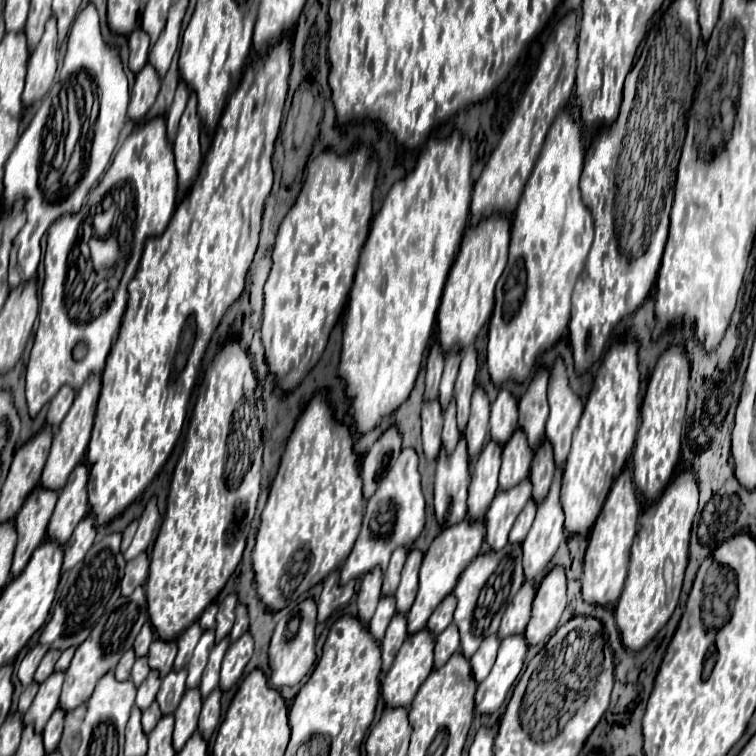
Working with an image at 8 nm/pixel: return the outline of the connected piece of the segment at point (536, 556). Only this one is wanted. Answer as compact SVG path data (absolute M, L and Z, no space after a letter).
M555 471L547 497L537 505L535 521L523 541L523 569L525 577L533 581L551 561L559 543L565 539L563 509L559 505L561 471Z

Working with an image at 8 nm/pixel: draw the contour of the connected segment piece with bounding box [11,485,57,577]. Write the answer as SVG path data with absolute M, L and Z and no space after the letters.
M37 485L27 497L27 505L19 509L19 517L15 517L17 549L11 567L13 577L23 571L31 553L47 537L47 523L51 519L55 501L57 501L57 491L43 489L41 485Z

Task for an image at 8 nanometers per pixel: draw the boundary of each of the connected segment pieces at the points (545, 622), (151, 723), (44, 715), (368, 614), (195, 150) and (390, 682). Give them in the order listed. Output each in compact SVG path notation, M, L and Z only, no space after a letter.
M557 565L545 575L537 589L533 601L533 615L525 629L525 639L529 645L547 643L549 637L557 631L561 613L567 603L565 591L567 591L565 569Z
M153 701L151 703L151 707L147 707L145 711L143 711L143 731L145 733L149 733L155 725L157 725L157 721L159 721L159 717L161 717L161 711L159 711L159 705L157 705L157 701Z
M53 671L39 687L37 697L33 699L33 705L25 713L25 725L33 725L37 733L43 731L45 723L49 721L51 713L59 705L59 693L63 683L63 671Z
M373 569L361 579L361 587L357 593L357 609L359 609L359 619L367 625L375 613L377 601L381 597L381 569Z
M191 91L187 107L183 111L177 139L173 143L175 151L175 165L177 165L177 177L179 177L179 189L181 193L187 193L191 183L195 181L201 165L201 147L199 147L199 115L197 115L197 99Z
M421 629L419 633L413 633L407 637L407 641L403 641L403 649L399 649L395 657L395 665L391 665L391 669L387 671L381 683L381 695L389 707L409 707L411 705L419 685L427 679L427 675L433 669L433 645L435 645L435 637L431 637L427 629Z

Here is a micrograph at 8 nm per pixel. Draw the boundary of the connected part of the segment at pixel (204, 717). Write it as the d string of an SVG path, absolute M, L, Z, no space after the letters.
M217 687L215 693L211 693L211 697L207 697L203 701L203 709L201 709L201 715L199 715L199 731L203 733L205 739L211 737L211 733L215 731L215 727L219 723L219 717L221 717L219 699L221 699L221 689Z

